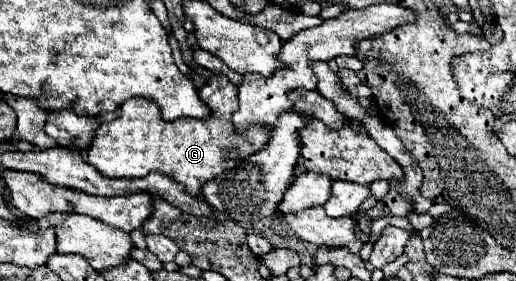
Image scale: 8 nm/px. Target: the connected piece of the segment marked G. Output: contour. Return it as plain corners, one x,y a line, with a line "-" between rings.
212,75
200,88
202,101
212,109
210,119
176,119
162,121
154,101
126,101
120,117
102,123
86,149
86,163
94,165
104,177
146,177
150,171
160,171
184,187
192,197
202,197
202,185
218,177
226,169
234,169
244,157
258,151
270,137
268,129
248,129
242,135
234,133
232,115
238,107
238,89
224,77

